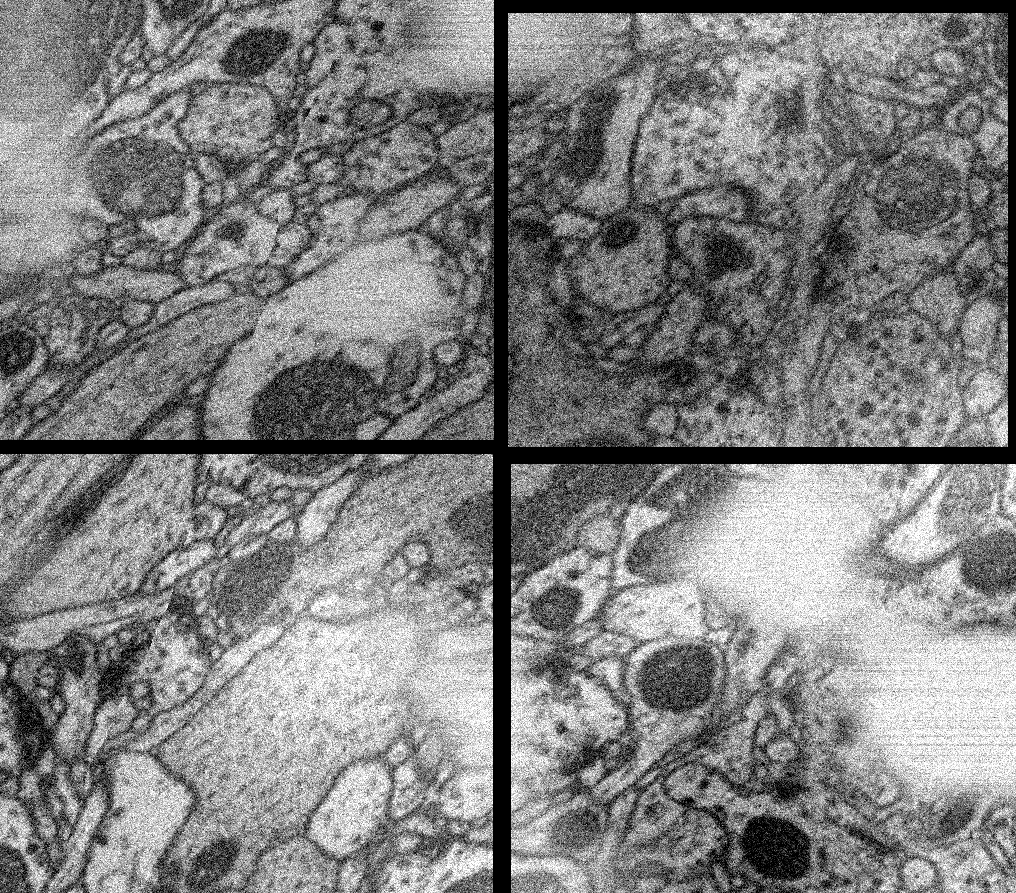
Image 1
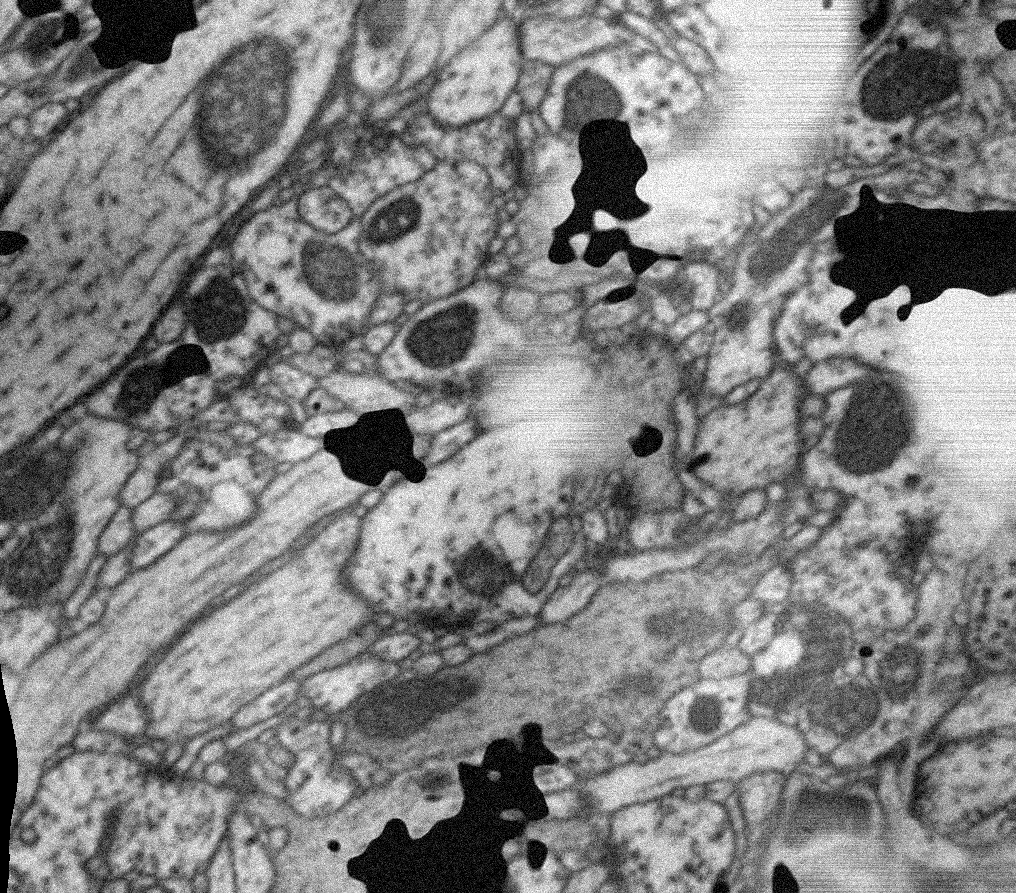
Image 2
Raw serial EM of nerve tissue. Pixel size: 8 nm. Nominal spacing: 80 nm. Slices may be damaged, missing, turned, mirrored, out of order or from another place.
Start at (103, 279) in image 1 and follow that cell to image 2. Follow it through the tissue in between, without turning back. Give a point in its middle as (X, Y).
(367, 396)

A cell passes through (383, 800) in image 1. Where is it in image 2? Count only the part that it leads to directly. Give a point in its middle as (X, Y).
(527, 887)

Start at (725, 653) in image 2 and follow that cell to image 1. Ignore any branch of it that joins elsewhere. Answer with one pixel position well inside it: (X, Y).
(600, 535)

